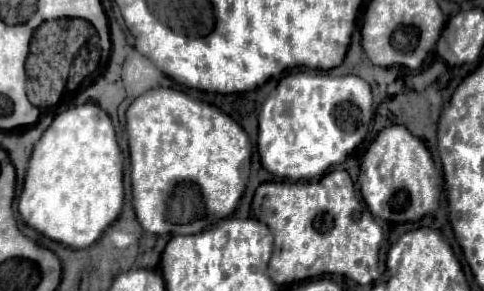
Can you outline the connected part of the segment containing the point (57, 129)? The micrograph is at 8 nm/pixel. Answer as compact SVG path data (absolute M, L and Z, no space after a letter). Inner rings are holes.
M85 103L59 113L33 149L25 187L21 193L21 217L27 225L53 241L83 249L95 243L101 233L119 217L123 207L123 157L117 145L109 115L95 103Z

